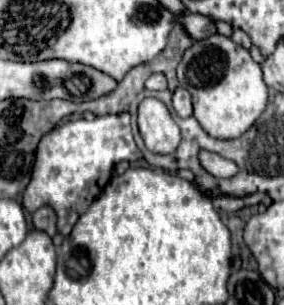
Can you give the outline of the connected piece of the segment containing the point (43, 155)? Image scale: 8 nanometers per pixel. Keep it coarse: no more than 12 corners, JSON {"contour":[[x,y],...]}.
{"contour":[[129,114],[71,120],[35,150],[23,208],[69,236],[121,160]]}

